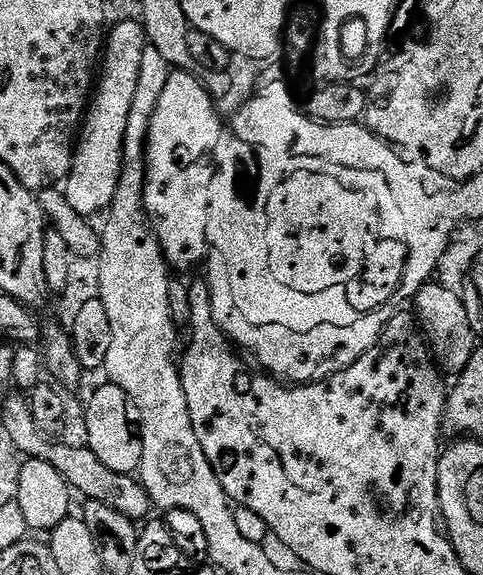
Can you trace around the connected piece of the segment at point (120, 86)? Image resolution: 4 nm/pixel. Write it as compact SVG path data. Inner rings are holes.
M136 18L133 19L125 19L122 23L117 23L114 27L112 24L108 28L107 38L103 43L103 62L99 67L99 78L96 80L73 152L69 178L63 183L67 201L76 213L86 217L93 217L96 211L104 212L115 197L115 189L119 185L127 117L130 116L131 104L135 101L139 69L147 46L144 26Z

